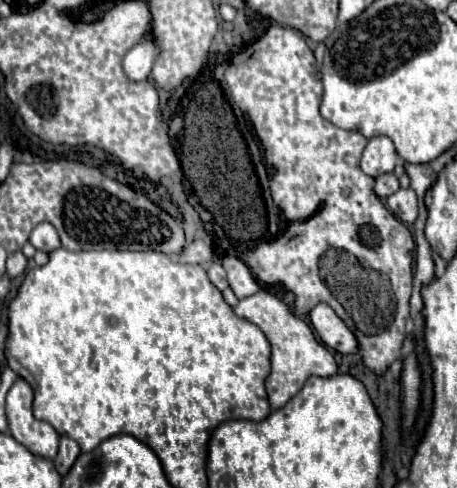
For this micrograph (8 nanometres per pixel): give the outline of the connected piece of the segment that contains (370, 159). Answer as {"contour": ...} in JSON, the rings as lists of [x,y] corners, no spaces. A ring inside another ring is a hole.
{"contour":[[[372,137],[364,149],[360,167],[370,177],[380,177],[384,173],[392,173],[396,165],[396,151],[390,139],[386,137]]]}

